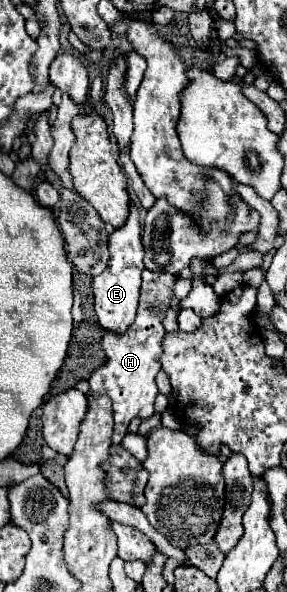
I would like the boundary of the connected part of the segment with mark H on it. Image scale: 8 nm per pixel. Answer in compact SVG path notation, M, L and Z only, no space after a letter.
M144 270L142 272L142 288L140 288L140 304L138 304L138 314L136 320L132 322L132 326L126 330L126 334L118 336L114 332L106 332L102 338L102 350L106 354L106 362L104 366L100 366L98 370L92 372L92 376L88 378L90 384L90 392L92 394L108 394L112 400L112 410L114 410L114 436L112 436L112 444L120 444L126 428L130 424L132 418L150 418L154 414L154 398L158 394L154 376L160 372L160 356L162 356L162 336L164 336L164 326L162 326L162 318L170 306L170 298L174 296L172 288L174 288L176 278L170 274L158 274L158 272L150 272Z

